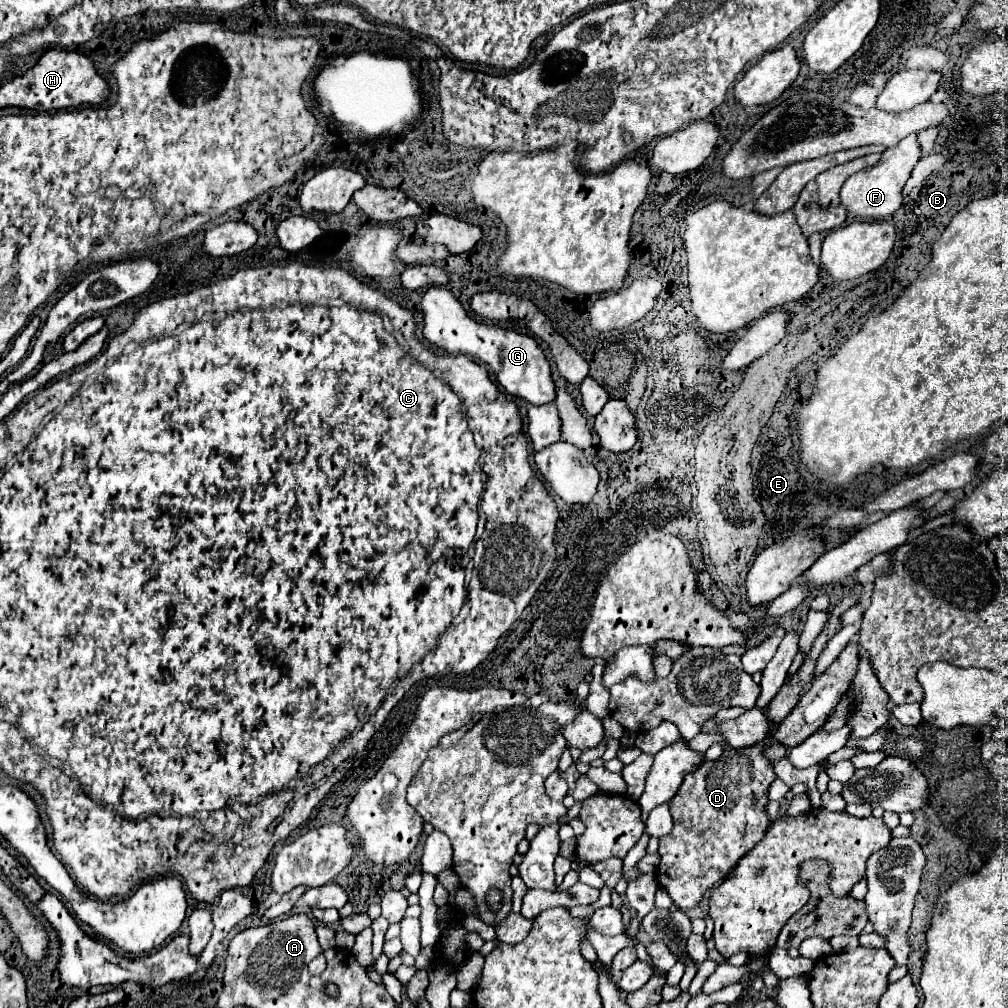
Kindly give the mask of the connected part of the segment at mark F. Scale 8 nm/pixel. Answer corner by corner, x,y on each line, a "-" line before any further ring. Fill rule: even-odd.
916,134
906,136
904,140
900,140
898,146
886,150
876,166
860,170
844,182
840,190
840,200
842,200
840,204
848,210
850,216
856,216
862,220
890,218
902,204
902,188
910,178
910,172
914,170
918,160
920,160
920,148
916,142

